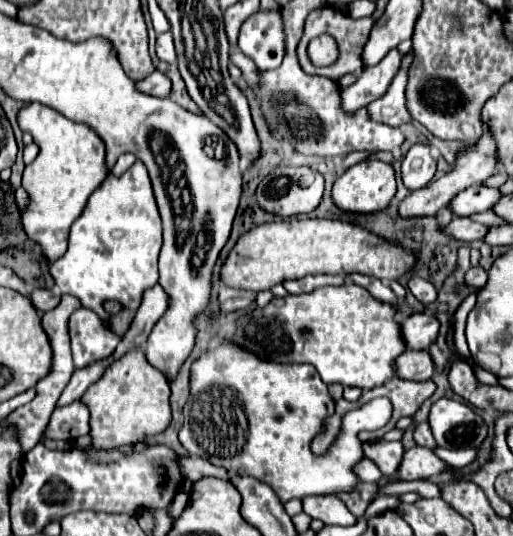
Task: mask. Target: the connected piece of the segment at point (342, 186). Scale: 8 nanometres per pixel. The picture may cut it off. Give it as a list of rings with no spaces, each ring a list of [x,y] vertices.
[[[363,160],[351,166],[333,184],[333,202],[339,210],[345,210],[345,212],[371,214],[387,208],[393,196],[395,196],[395,172],[391,164],[385,164],[379,160]]]

